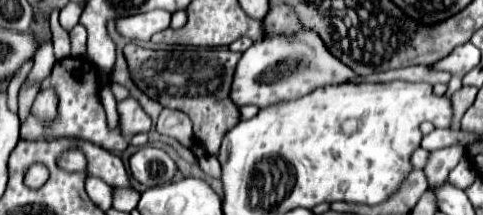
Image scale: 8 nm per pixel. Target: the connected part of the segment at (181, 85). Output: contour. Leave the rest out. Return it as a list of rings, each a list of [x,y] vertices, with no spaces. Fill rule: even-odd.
[[[126,44],[124,46],[124,58],[128,62],[128,72],[132,82],[152,100],[158,100],[164,108],[172,108],[172,110],[180,110],[184,114],[190,116],[192,124],[194,124],[194,138],[206,146],[208,154],[216,154],[220,148],[220,142],[224,138],[224,134],[238,122],[236,116],[236,106],[230,102],[230,84],[232,84],[232,76],[234,76],[234,68],[236,62],[240,58],[240,54],[230,52],[228,48],[216,48],[216,50],[172,50],[172,52],[164,52],[164,50],[146,50],[140,48],[136,44]]]

